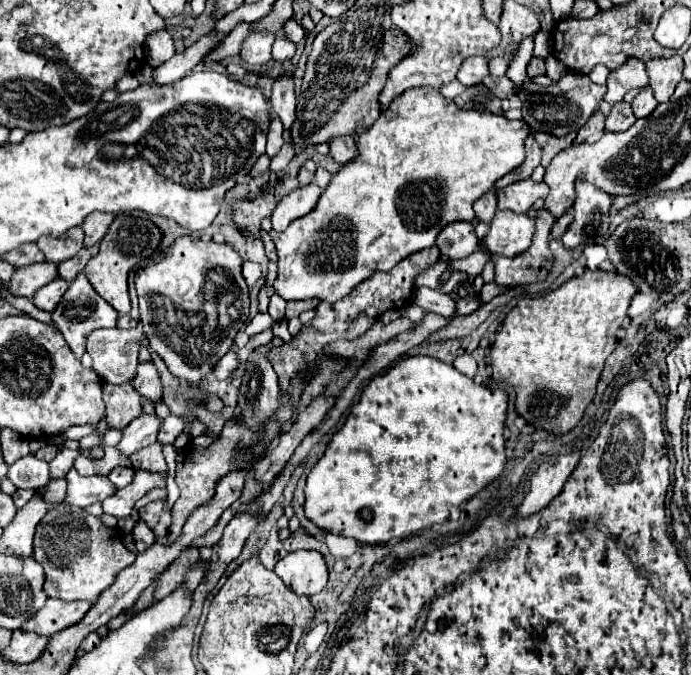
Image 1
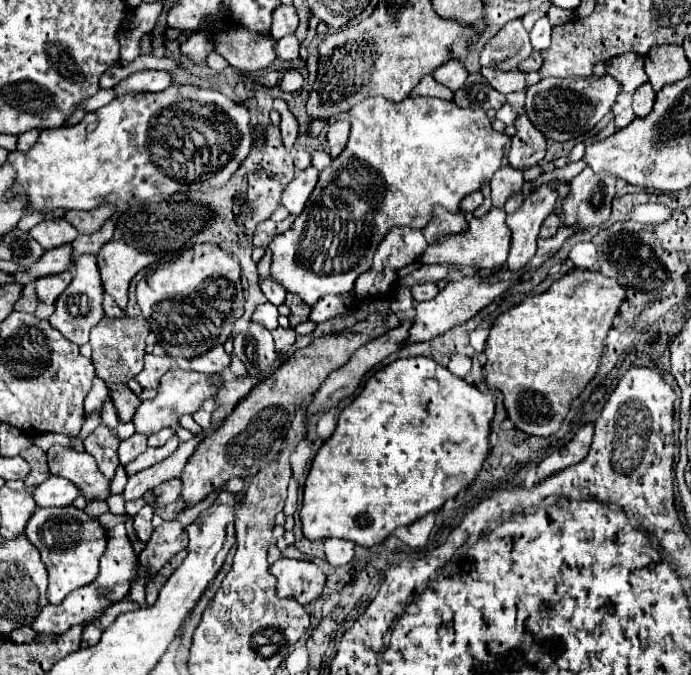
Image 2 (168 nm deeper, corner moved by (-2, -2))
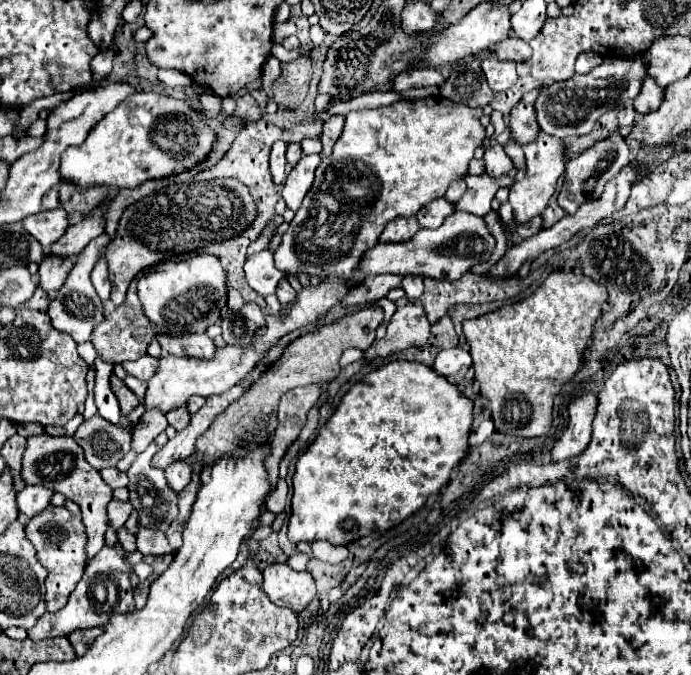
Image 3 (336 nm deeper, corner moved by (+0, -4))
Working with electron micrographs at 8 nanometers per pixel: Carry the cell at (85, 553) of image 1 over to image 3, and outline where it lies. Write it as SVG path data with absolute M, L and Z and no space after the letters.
M46 507L46 511L40 511L38 515L34 515L28 525L26 525L26 535L32 541L32 545L36 547L36 557L38 561L48 569L48 577L46 577L46 609L50 613L60 611L66 601L68 595L74 591L78 579L84 573L86 567L86 529L84 523L78 515L72 515L70 511L66 511L66 507Z

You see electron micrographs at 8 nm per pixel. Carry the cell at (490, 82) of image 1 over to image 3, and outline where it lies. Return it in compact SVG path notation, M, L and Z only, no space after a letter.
M484 59L482 61L484 75L488 79L488 85L494 93L510 89L518 81L516 63L510 61L498 61L498 59Z

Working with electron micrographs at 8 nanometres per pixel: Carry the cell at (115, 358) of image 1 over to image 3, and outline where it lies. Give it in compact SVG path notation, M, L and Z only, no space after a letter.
M118 305L110 315L104 317L104 321L92 331L92 343L104 359L110 363L124 363L130 359L138 359L146 355L146 349L150 341L154 339L154 325L150 319L144 315L142 309L130 307L130 305Z

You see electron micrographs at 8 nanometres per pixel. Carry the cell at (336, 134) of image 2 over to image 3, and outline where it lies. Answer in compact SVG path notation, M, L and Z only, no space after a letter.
M332 115L332 117L328 117L324 121L324 125L322 125L322 137L320 137L322 147L324 147L322 149L324 157L328 157L332 153L332 147L334 147L334 143L340 137L342 127L344 127L344 115Z

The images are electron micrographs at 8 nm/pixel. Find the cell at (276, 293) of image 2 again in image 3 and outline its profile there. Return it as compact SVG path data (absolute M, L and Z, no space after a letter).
M270 249L248 255L244 263L244 273L246 273L246 281L250 283L250 287L264 297L270 293L276 293L276 285L284 277L282 271L276 269Z

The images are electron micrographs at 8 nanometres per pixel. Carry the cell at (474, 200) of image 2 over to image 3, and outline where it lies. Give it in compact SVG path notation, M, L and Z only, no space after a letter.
M460 179L460 181L450 183L450 187L448 187L448 191L446 191L444 197L446 197L450 203L456 203L456 201L464 195L464 191L466 191L466 183L464 183L464 179Z

